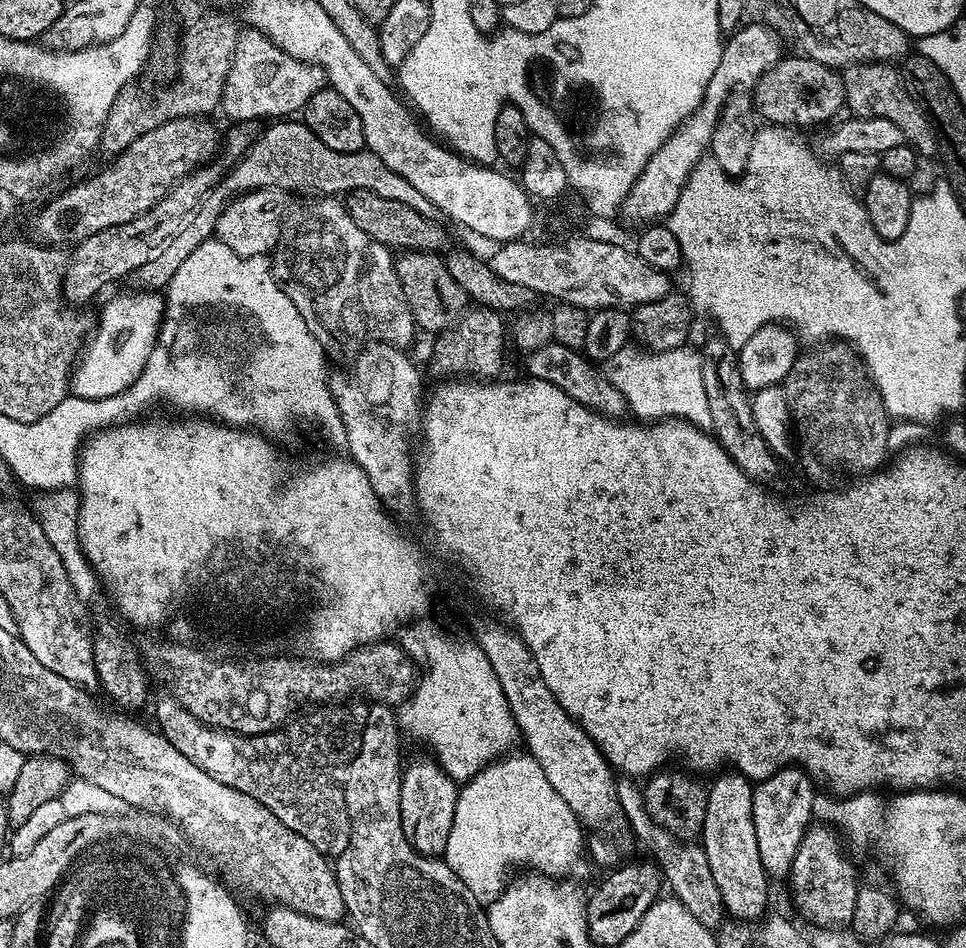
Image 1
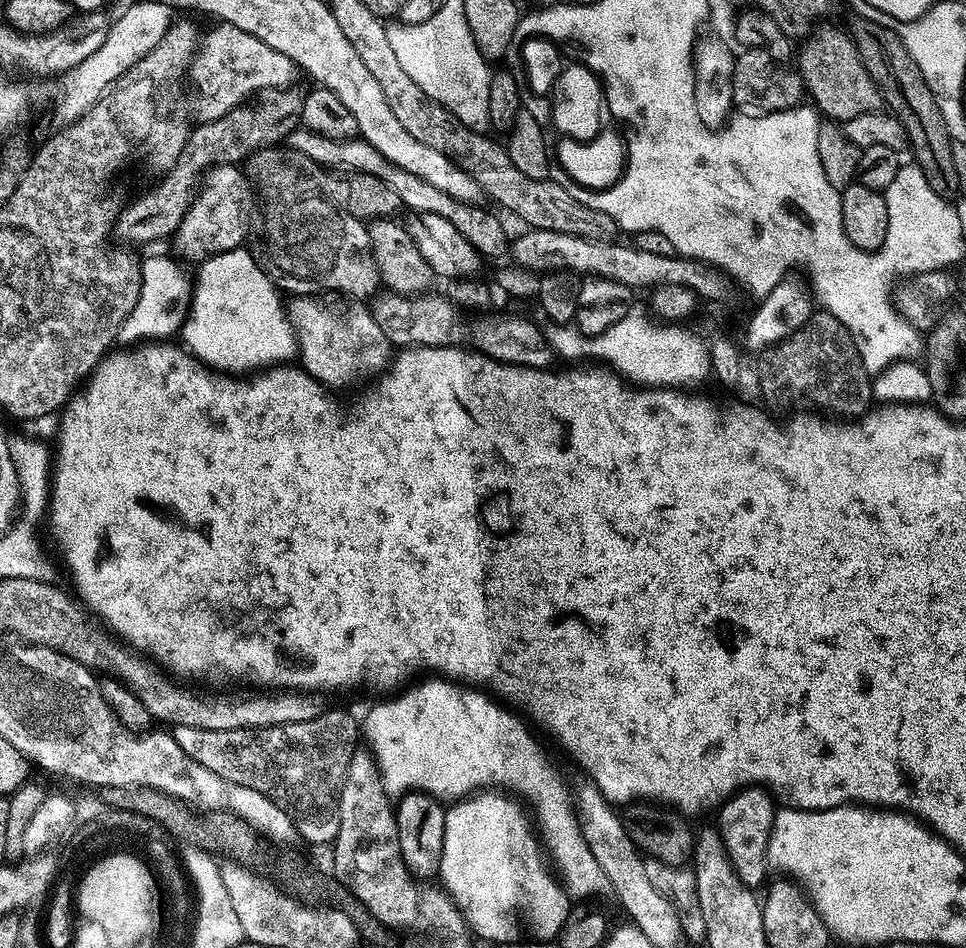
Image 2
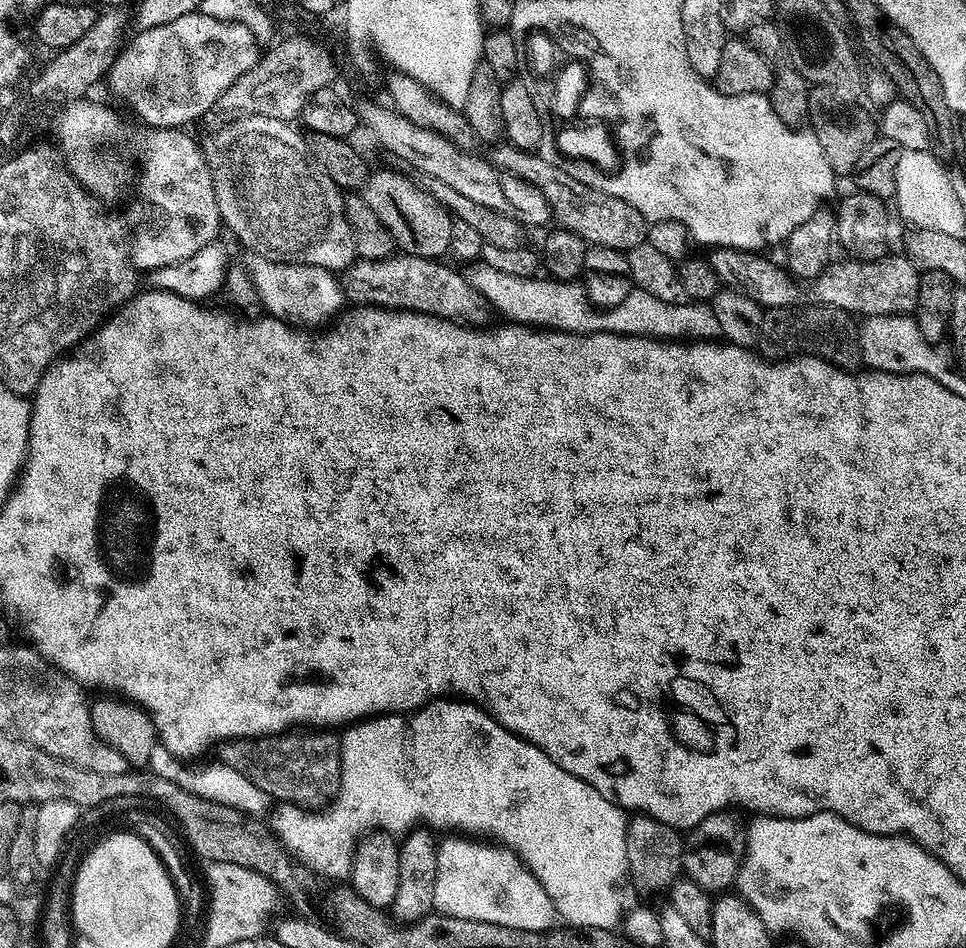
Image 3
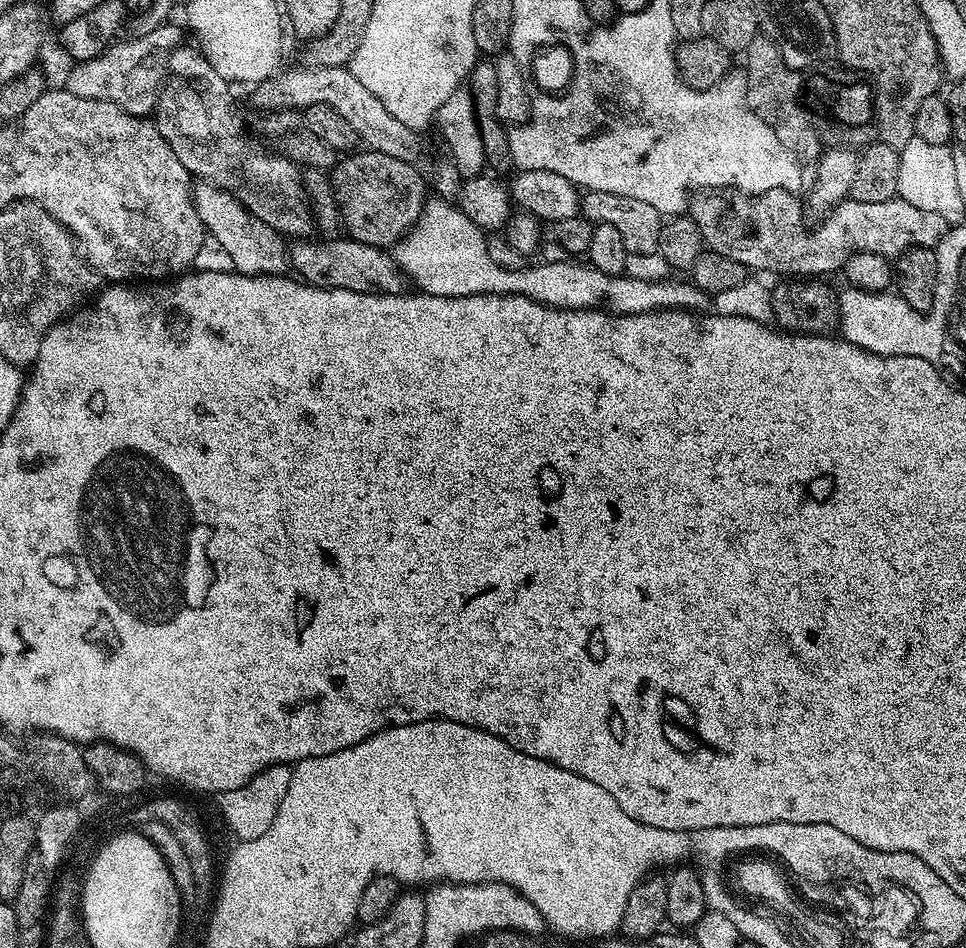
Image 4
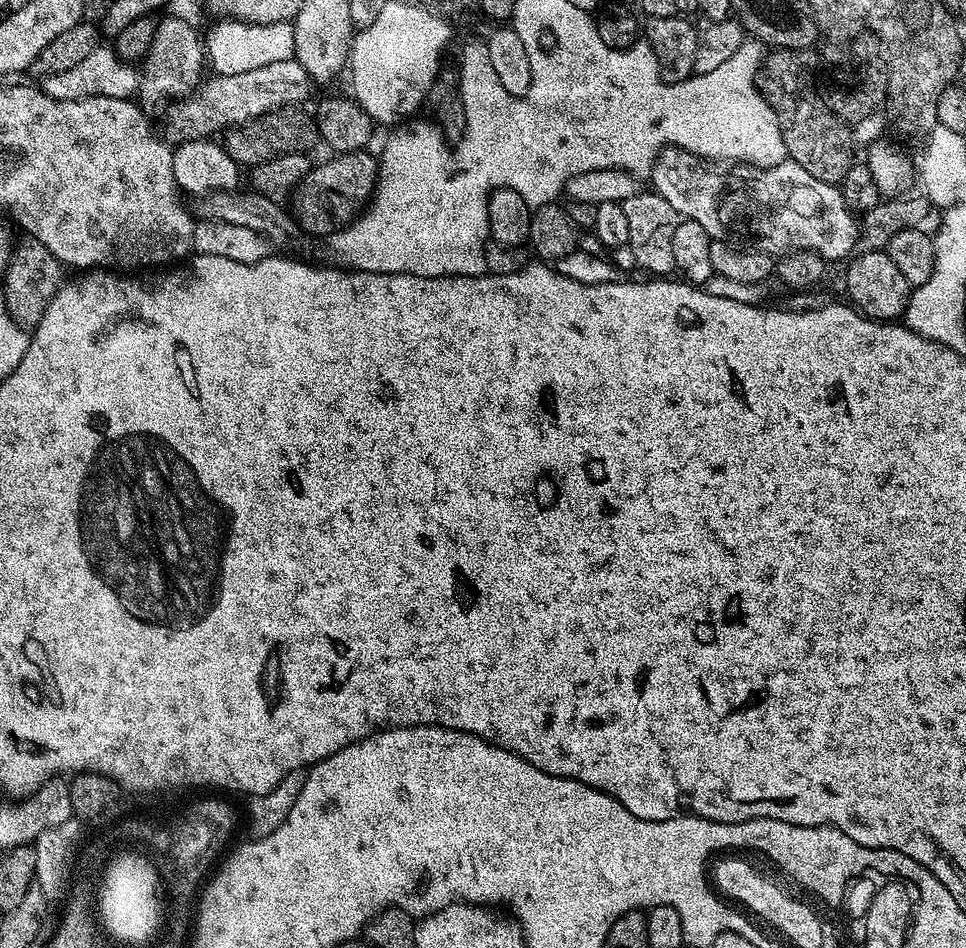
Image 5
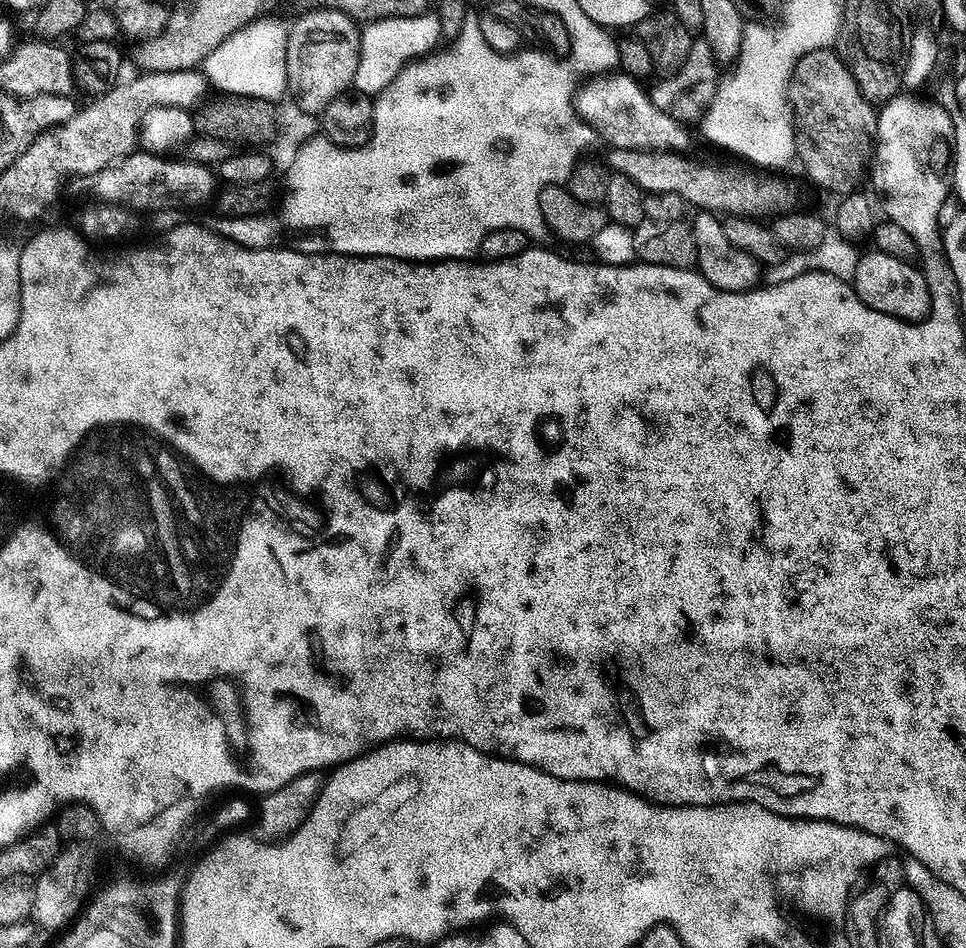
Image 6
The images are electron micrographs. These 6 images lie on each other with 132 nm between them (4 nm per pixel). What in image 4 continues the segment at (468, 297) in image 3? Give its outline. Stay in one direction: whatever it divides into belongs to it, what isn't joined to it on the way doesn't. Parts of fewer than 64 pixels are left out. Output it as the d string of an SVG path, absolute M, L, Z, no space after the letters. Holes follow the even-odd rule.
M300 238L289 247L288 259L291 271L296 273L305 284L355 292L381 292L383 296L405 291L406 277L383 247L363 244L351 238L320 239L324 240Z

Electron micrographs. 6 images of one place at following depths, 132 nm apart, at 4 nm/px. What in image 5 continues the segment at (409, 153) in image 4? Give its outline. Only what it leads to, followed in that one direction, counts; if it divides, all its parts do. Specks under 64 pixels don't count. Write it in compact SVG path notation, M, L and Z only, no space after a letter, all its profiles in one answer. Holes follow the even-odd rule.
M296 59L270 62L270 66L258 66L258 70L246 70L246 74L212 74L191 95L173 101L166 116L165 137L174 144L187 140L207 139L230 127L239 127L257 120L268 112L278 112L300 106L312 92L314 81Z

